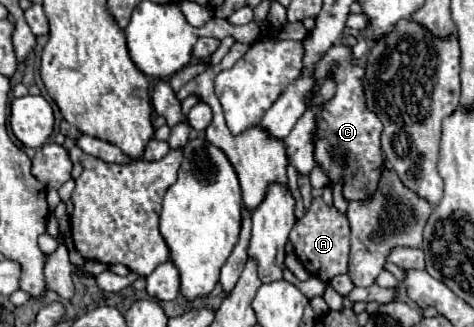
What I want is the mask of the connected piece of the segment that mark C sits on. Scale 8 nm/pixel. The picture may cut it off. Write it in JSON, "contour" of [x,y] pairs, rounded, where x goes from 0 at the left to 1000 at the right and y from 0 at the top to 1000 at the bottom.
{"contour":[[[707,128],[698,153],[690,153],[673,190],[665,196],[665,263],[656,269],[656,287],[648,287],[648,324],[656,324],[660,300],[673,281],[673,263],[690,245],[707,245],[707,287],[690,312],[677,318],[669,349],[669,385],[660,410],[660,483],[665,502],[690,532],[694,563],[719,563],[724,606],[732,618],[749,612],[774,612],[783,593],[791,593],[800,569],[800,544],[812,508],[812,483],[804,465],[804,398],[808,379],[800,373],[795,349],[774,336],[770,287],[766,287],[766,226],[770,202],[745,190],[745,159],[732,135]]]}

